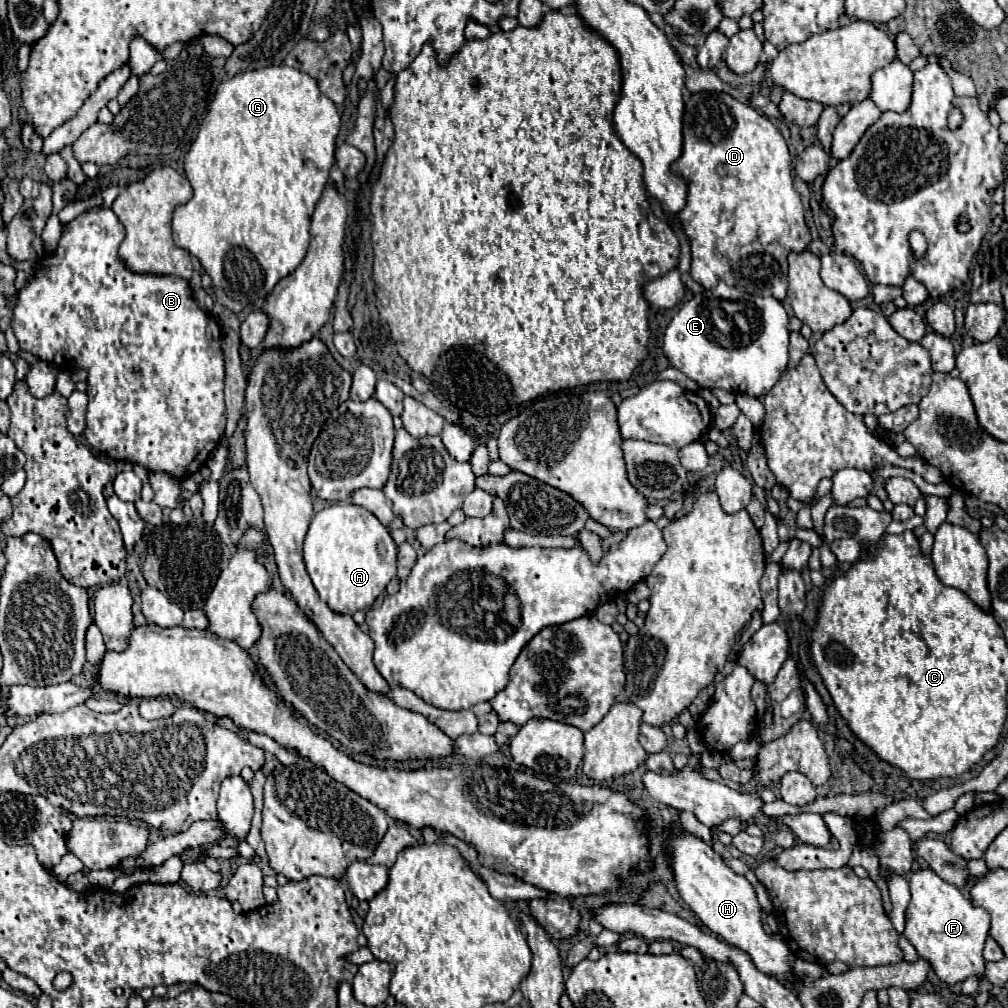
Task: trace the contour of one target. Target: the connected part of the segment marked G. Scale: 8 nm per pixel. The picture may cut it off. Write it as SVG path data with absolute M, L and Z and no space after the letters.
M273 65L273 67L265 67L265 69L245 71L245 73L239 73L239 75L231 77L219 85L219 89L217 89L217 93L209 105L209 113L201 123L197 139L193 141L191 149L185 155L185 175L193 187L193 197L185 205L177 207L175 215L173 215L173 239L175 239L175 243L179 247L187 249L191 255L195 255L201 261L207 275L213 279L213 287L221 287L231 299L235 299L243 305L249 305L249 303L263 301L269 295L269 291L277 285L279 279L287 277L287 273L297 269L297 265L303 261L307 247L309 247L311 215L315 211L317 201L323 195L323 189L327 187L329 169L335 161L333 153L335 153L335 145L337 145L339 127L341 127L341 119L339 119L335 103L319 91L319 85L311 75L297 71L293 67Z

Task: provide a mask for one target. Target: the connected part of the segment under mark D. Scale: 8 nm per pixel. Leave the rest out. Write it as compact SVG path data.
M693 93L685 103L683 115L683 155L671 165L671 171L681 175L689 187L687 205L679 219L691 241L691 277L705 289L715 287L723 279L741 291L773 295L783 301L787 293L787 255L805 251L811 233L793 187L791 155L779 129L751 105L727 93Z

